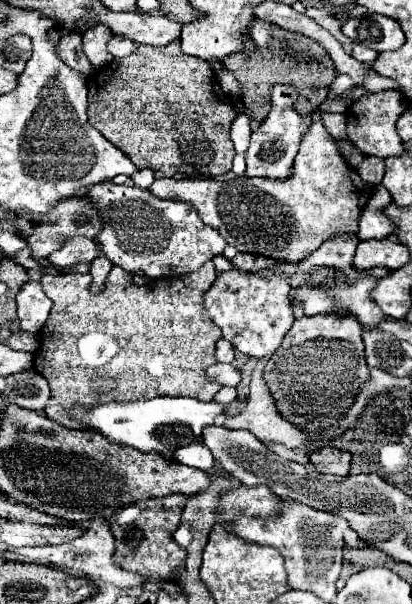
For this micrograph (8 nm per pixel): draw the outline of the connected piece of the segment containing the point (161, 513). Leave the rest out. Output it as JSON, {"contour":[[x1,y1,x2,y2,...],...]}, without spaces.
{"contour":[[174,495,166,499,148,499,136,503,138,517,130,523,118,523,118,519,110,519,110,531,116,539,114,563,120,569,144,575,146,579,160,581,178,581,186,569,186,551,180,549,174,541,174,531,180,525,180,511,186,503,186,495]]}

